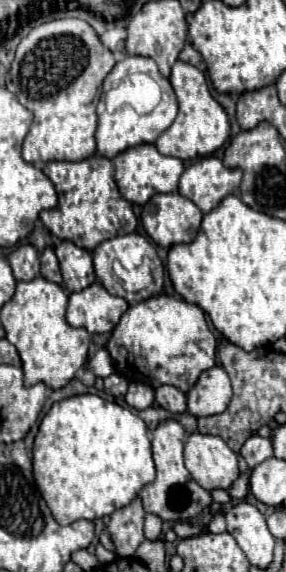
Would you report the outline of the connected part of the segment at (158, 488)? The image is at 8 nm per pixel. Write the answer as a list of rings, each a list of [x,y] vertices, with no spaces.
[[[163,420],[153,430],[151,448],[153,448],[153,462],[157,468],[157,476],[153,482],[143,486],[139,496],[143,498],[145,512],[157,514],[167,522],[179,522],[179,520],[191,520],[197,514],[201,514],[203,508],[207,508],[213,500],[207,490],[203,490],[187,472],[183,464],[183,444],[185,444],[187,432],[177,420]]]

